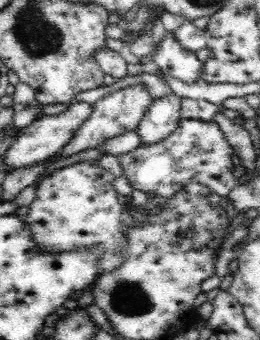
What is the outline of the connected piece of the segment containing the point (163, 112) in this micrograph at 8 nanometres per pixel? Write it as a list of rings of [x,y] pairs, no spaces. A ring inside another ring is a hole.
[[[173,93],[169,97],[155,99],[137,128],[140,141],[136,146],[146,148],[161,143],[178,128],[180,121],[180,97]]]

